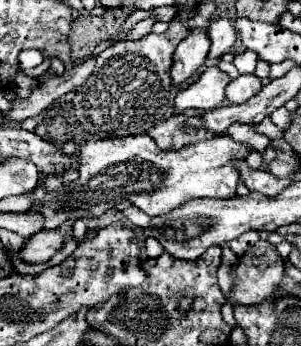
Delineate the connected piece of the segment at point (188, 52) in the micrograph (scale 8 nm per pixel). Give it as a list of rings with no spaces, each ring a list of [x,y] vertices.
[[[194,29],[186,37],[186,41],[182,41],[176,47],[174,63],[172,63],[172,69],[170,69],[172,83],[174,85],[184,83],[198,67],[202,67],[204,61],[206,61],[208,49],[210,49],[210,41],[208,41],[206,31],[204,29]]]

